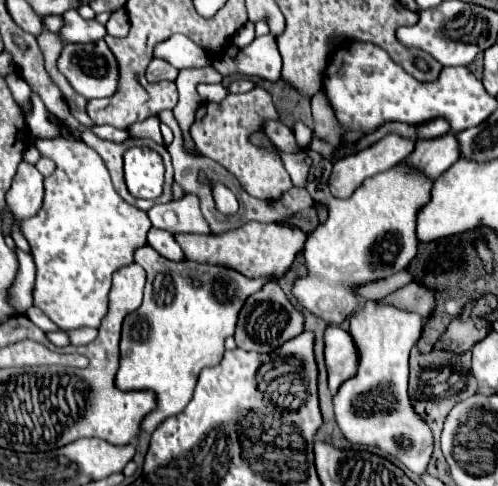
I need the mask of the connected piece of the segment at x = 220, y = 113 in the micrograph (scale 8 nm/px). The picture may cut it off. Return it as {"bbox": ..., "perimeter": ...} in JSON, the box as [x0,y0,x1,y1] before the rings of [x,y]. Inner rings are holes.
{"bbox":[194,86,293,198],"perimeter":[[[259,86],[247,94],[227,94],[227,98],[219,104],[215,102],[207,102],[207,104],[201,104],[199,108],[199,116],[195,118],[197,122],[203,122],[207,124],[207,135],[205,128],[205,141],[194,141],[197,149],[208,158],[219,162],[221,166],[225,166],[231,174],[237,176],[237,180],[241,182],[241,186],[255,198],[277,198],[281,196],[285,190],[289,190],[293,184],[291,184],[291,178],[287,174],[287,170],[283,168],[279,156],[275,152],[263,152],[261,148],[255,148],[251,142],[249,142],[249,134],[255,132],[255,130],[261,130],[261,122],[263,120],[269,120],[269,118],[277,118],[277,112],[273,108],[272,97],[269,92],[261,90]]]}

